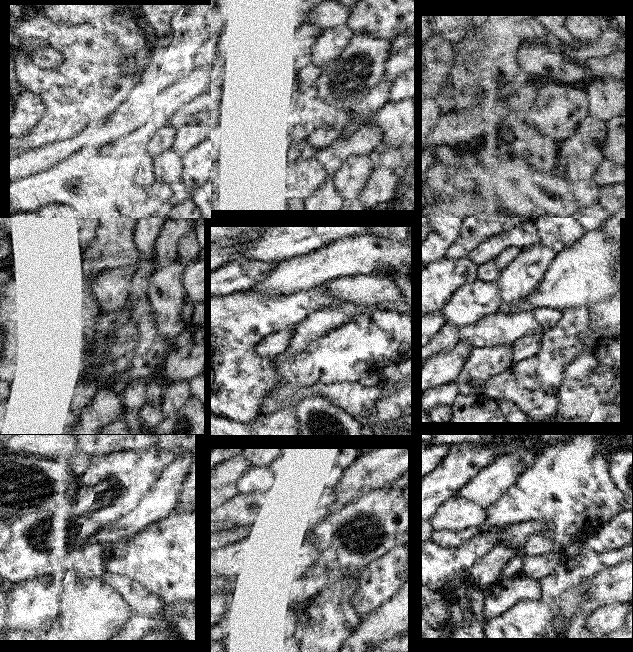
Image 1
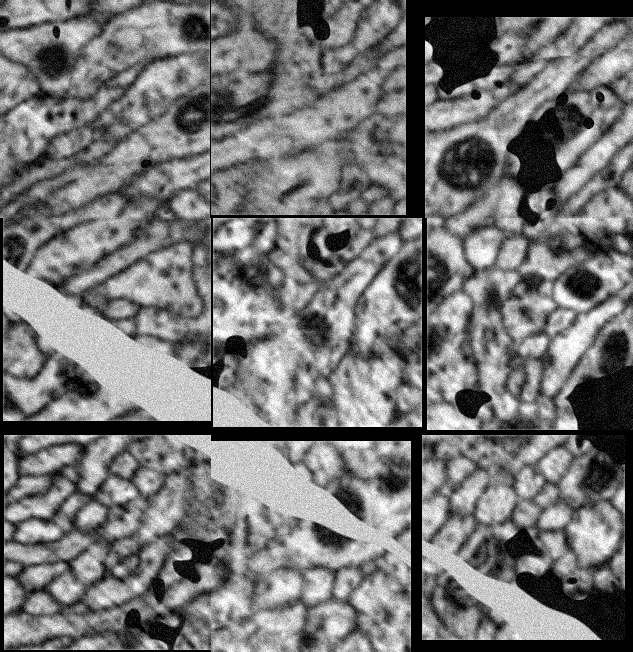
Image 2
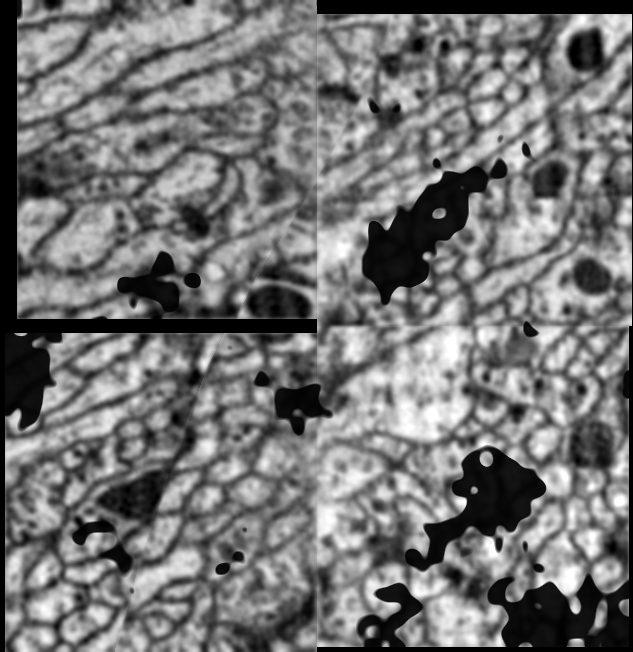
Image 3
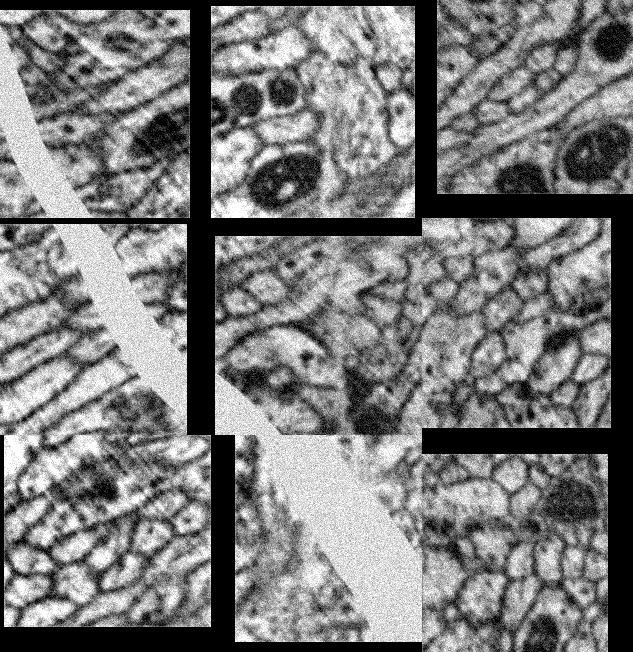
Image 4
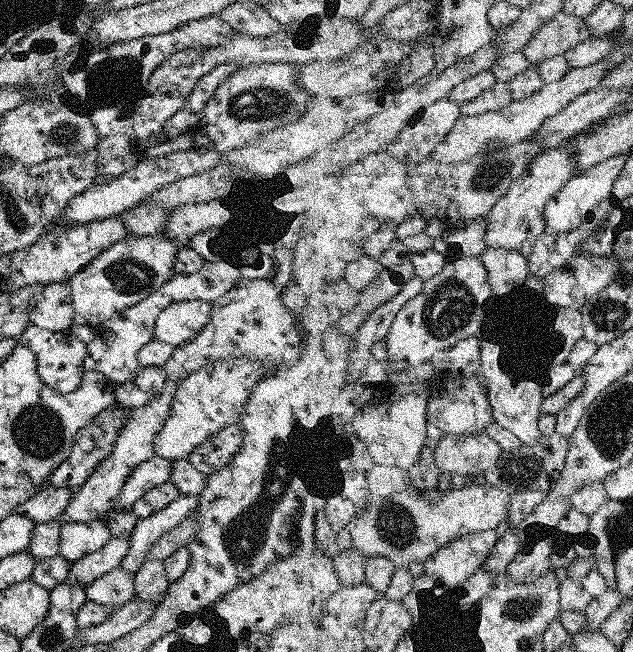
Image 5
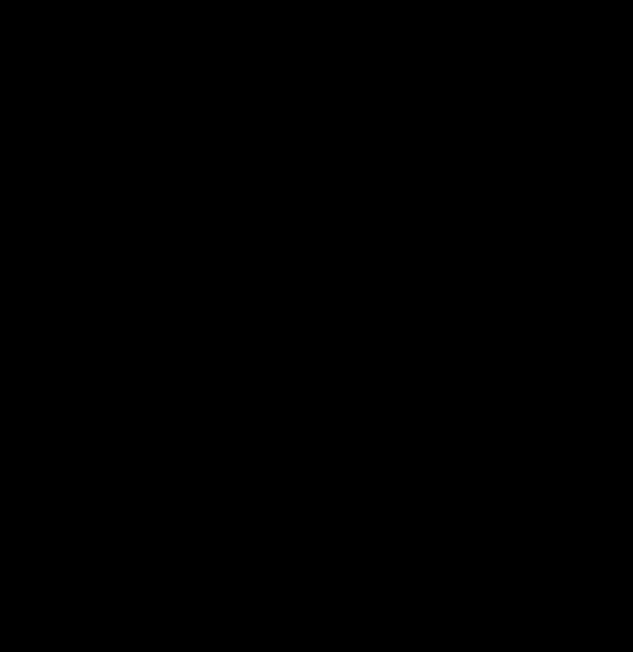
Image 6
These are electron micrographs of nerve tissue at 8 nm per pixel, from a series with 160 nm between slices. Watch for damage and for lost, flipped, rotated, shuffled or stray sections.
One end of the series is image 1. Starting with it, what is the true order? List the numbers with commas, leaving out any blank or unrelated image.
1, 3, 4, 2, 5

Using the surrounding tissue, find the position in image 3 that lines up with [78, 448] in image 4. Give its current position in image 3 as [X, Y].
[101, 463]

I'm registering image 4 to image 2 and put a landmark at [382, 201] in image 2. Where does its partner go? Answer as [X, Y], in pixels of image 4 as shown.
[422, 261]

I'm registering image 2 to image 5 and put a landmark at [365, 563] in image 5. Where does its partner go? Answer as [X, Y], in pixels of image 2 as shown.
[301, 569]

